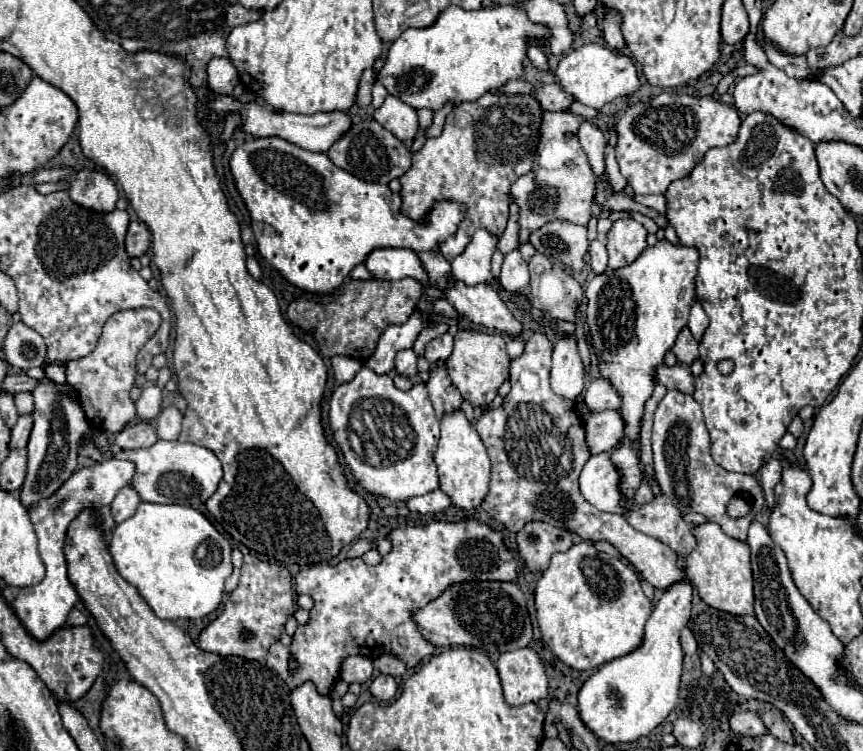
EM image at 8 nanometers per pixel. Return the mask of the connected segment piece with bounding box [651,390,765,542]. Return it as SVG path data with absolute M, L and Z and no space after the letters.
M671 390L665 394L665 398L659 402L655 410L655 426L651 442L653 442L655 478L663 494L669 496L671 502L679 506L679 510L699 512L707 516L707 520L719 524L727 536L745 542L747 528L755 518L755 512L735 520L727 514L727 504L731 498L741 496L751 504L751 508L761 508L765 502L763 490L753 476L727 472L719 464L715 464L715 460L709 454L711 444L709 444L709 432L703 422L703 412L701 406L693 400L693 396L683 394L679 390Z

